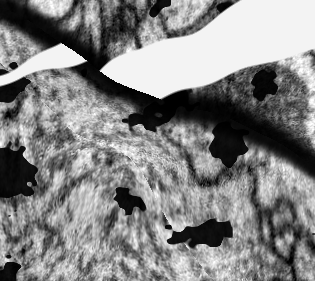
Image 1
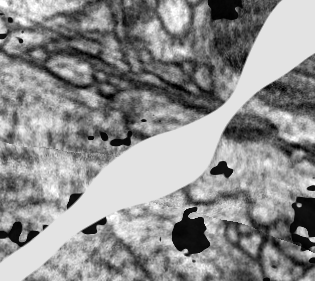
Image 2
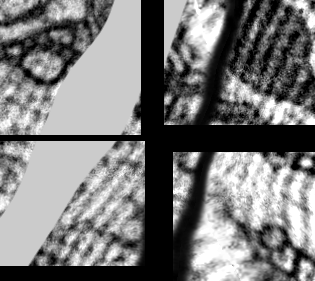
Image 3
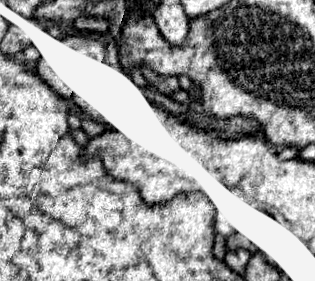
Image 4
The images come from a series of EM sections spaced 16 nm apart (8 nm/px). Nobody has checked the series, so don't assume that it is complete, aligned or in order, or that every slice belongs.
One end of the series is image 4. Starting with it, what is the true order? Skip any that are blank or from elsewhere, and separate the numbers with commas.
4, 1, 2, 3

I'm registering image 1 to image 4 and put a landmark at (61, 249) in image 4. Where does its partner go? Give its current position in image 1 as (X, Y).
(92, 171)

